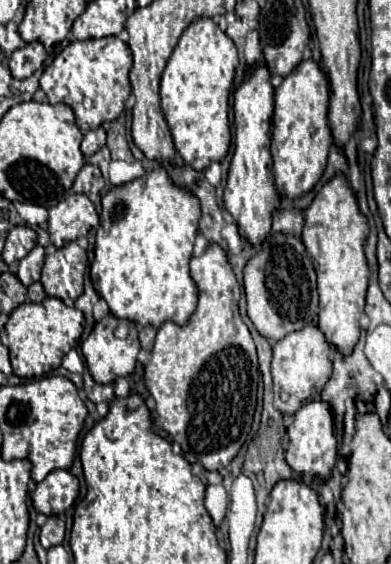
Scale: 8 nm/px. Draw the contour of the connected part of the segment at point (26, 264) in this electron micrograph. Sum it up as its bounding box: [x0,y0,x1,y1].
[17,245,45,287]

